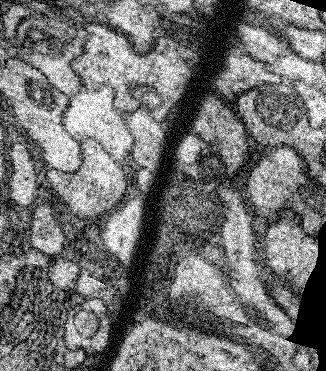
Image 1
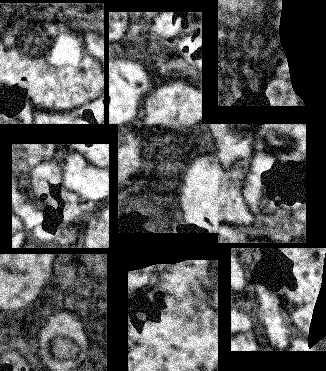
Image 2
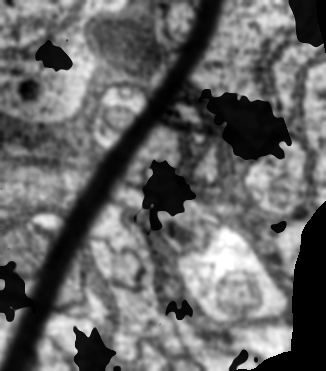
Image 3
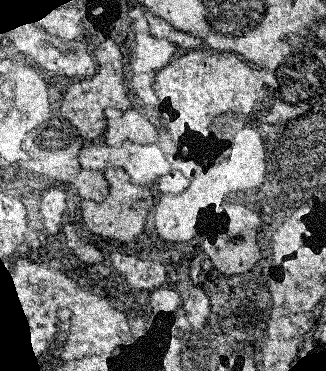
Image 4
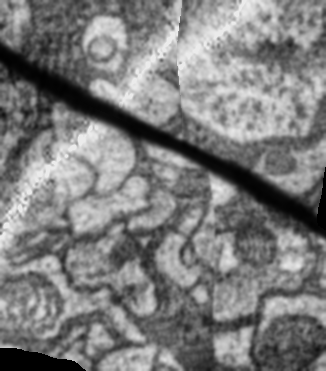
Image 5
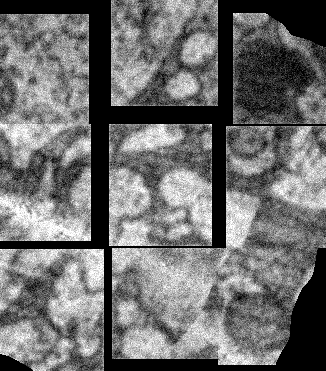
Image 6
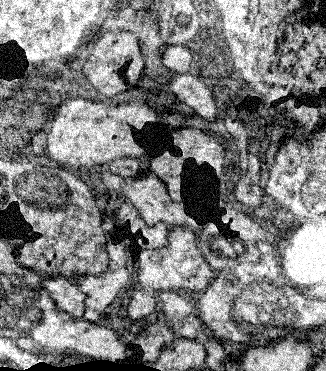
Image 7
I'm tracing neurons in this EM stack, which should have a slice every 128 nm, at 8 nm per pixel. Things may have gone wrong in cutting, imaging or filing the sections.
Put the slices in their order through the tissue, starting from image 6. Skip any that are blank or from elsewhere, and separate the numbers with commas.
6, 3, 4, 7, 5, 2, 1

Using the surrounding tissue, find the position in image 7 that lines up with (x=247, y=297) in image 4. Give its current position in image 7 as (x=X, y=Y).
(x=114, y=3)

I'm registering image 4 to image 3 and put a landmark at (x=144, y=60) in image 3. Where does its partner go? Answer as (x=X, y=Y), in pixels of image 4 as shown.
(x=238, y=299)

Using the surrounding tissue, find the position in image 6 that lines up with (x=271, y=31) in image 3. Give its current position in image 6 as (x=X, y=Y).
(x=26, y=56)

